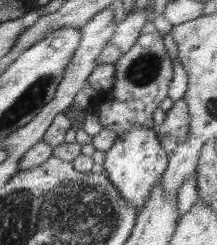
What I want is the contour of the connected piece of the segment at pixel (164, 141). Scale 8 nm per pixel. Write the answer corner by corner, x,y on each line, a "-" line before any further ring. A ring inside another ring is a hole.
183,98
174,101
172,107
165,111
165,114
166,117
162,121
162,125
158,125
156,131
158,131
160,145
169,155
188,139
191,115

